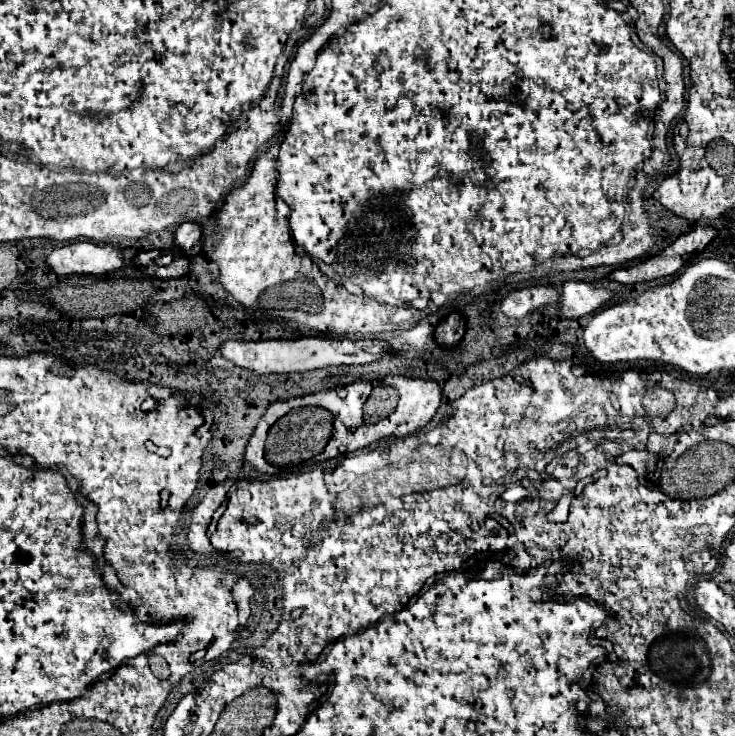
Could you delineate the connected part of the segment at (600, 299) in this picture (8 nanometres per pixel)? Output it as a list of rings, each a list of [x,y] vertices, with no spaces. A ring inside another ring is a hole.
[[[569,280],[563,284],[563,316],[565,318],[581,318],[597,310],[601,304],[605,304],[611,296],[623,292],[625,286],[617,282],[609,282],[605,288],[593,288],[589,290],[591,284],[587,282],[575,282]]]

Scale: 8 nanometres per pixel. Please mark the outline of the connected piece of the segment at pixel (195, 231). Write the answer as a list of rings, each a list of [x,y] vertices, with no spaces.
[[[195,222],[181,224],[175,234],[177,246],[181,246],[189,258],[199,252],[199,238],[201,238],[201,226]]]

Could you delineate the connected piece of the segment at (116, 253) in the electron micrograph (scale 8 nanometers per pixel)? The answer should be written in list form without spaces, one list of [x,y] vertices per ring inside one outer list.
[[[73,242],[53,250],[47,264],[57,274],[107,274],[123,266],[123,252],[111,244]]]

